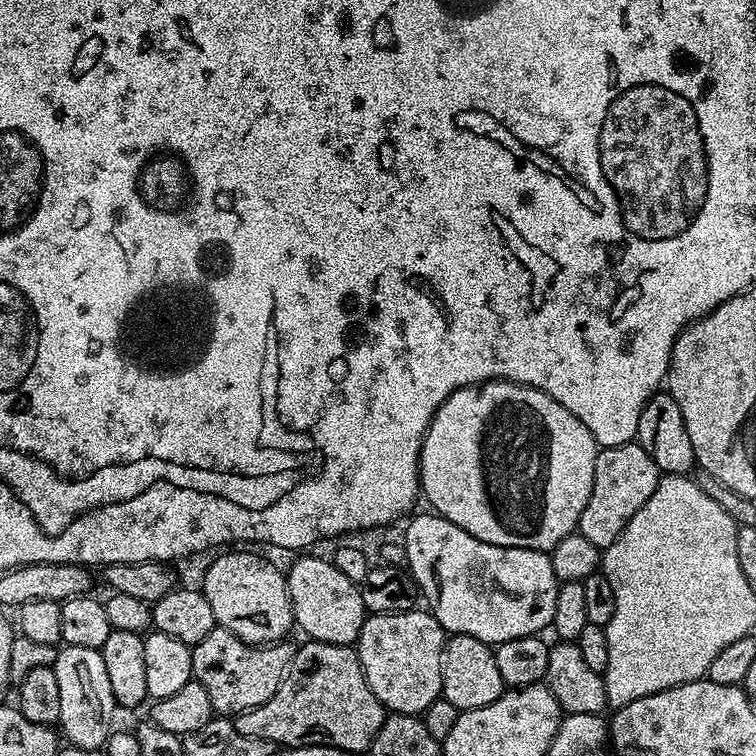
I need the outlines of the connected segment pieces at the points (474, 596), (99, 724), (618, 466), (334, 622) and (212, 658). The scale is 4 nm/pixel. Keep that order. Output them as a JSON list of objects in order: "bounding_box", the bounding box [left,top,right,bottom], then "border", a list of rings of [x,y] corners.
[{"bounding_box":[402,515,558,646],"border":[[[427,515],[411,517],[413,520],[402,536],[402,543],[408,559],[407,571],[411,572],[421,597],[425,601],[428,599],[427,607],[443,626],[445,633],[473,636],[483,644],[495,646],[510,638],[535,636],[551,625],[558,581],[548,552],[494,546],[466,534],[466,530],[454,526],[454,522],[445,520],[443,516]]]},{"bounding_box":[54,646,118,749],"border":[[[86,646],[61,647],[57,651],[54,667],[58,678],[58,728],[63,739],[65,736],[68,739],[65,741],[74,748],[103,749],[109,734],[114,730],[112,715],[118,712],[118,705],[114,690],[110,690],[110,678],[106,675],[106,662],[102,662],[100,649]]]},{"bounding_box":[578,442,661,550],"border":[[[638,442],[600,448],[594,462],[594,486],[590,490],[590,502],[586,502],[586,510],[582,510],[582,518],[578,525],[579,535],[584,536],[586,542],[594,542],[596,548],[601,550],[609,548],[618,538],[618,534],[622,534],[630,518],[634,518],[634,514],[638,514],[638,510],[646,506],[646,498],[654,494],[661,475],[661,470],[654,462],[654,458],[650,458],[650,454],[646,454],[646,450]]]},{"bounding_box":[286,554,366,645],"border":[[[300,554],[286,571],[288,593],[292,603],[292,619],[297,629],[305,632],[308,640],[327,644],[355,645],[366,619],[360,585],[350,582],[338,566],[311,554]]]},{"bounding_box":[192,627,297,718],"border":[[[215,627],[192,648],[192,679],[202,682],[206,694],[210,697],[210,706],[213,713],[224,718],[235,718],[246,710],[254,710],[262,706],[262,702],[270,702],[284,680],[285,674],[290,670],[290,662],[294,662],[297,645],[289,642],[275,644],[248,644],[242,638],[230,634],[230,630]]]}]

